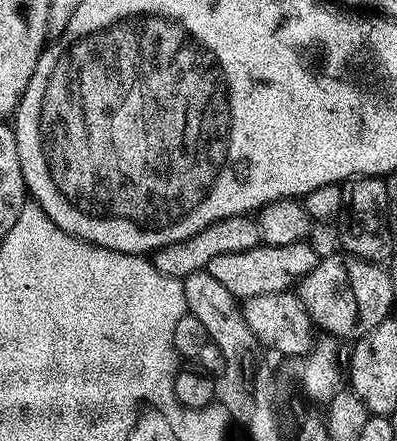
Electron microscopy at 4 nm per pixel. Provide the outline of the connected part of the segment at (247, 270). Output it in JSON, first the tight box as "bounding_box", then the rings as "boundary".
{"bounding_box":[206,242,320,301],"boundary":[[[310,242],[288,246],[262,244],[240,254],[220,254],[220,258],[212,258],[212,262],[208,262],[206,271],[221,282],[235,298],[248,301],[253,296],[291,291],[299,280],[304,279],[318,265],[319,259],[320,252]]]}

